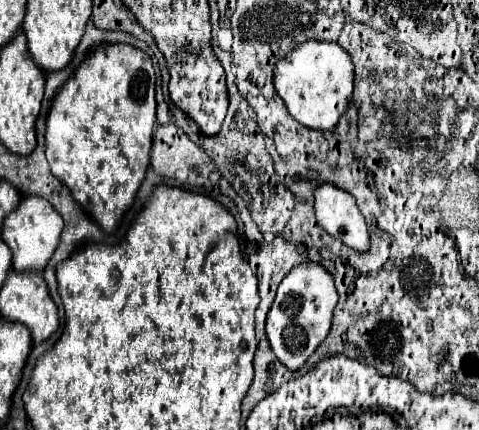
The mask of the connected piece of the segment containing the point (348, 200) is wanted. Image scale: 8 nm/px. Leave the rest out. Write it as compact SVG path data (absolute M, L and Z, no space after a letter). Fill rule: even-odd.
M330 183L318 185L314 191L316 197L316 219L322 229L332 237L340 239L344 245L356 251L370 249L370 233L364 215L360 213L356 199Z

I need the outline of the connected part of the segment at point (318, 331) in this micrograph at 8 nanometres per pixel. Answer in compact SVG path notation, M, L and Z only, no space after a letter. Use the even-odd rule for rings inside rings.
M316 263L294 267L278 287L276 299L268 311L266 335L274 355L290 369L298 371L330 331L332 311L338 303L334 277Z

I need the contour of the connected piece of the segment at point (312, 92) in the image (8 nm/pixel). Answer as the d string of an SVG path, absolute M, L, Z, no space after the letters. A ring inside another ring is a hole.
M308 41L298 45L274 67L274 89L282 97L288 113L308 129L334 129L350 103L354 89L354 65L350 55L330 41Z

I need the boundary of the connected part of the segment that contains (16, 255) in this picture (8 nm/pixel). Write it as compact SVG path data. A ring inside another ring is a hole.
M24 197L18 209L14 209L2 229L2 239L12 249L12 267L16 273L42 273L50 255L56 251L60 243L60 233L64 229L64 221L58 211L42 197Z

